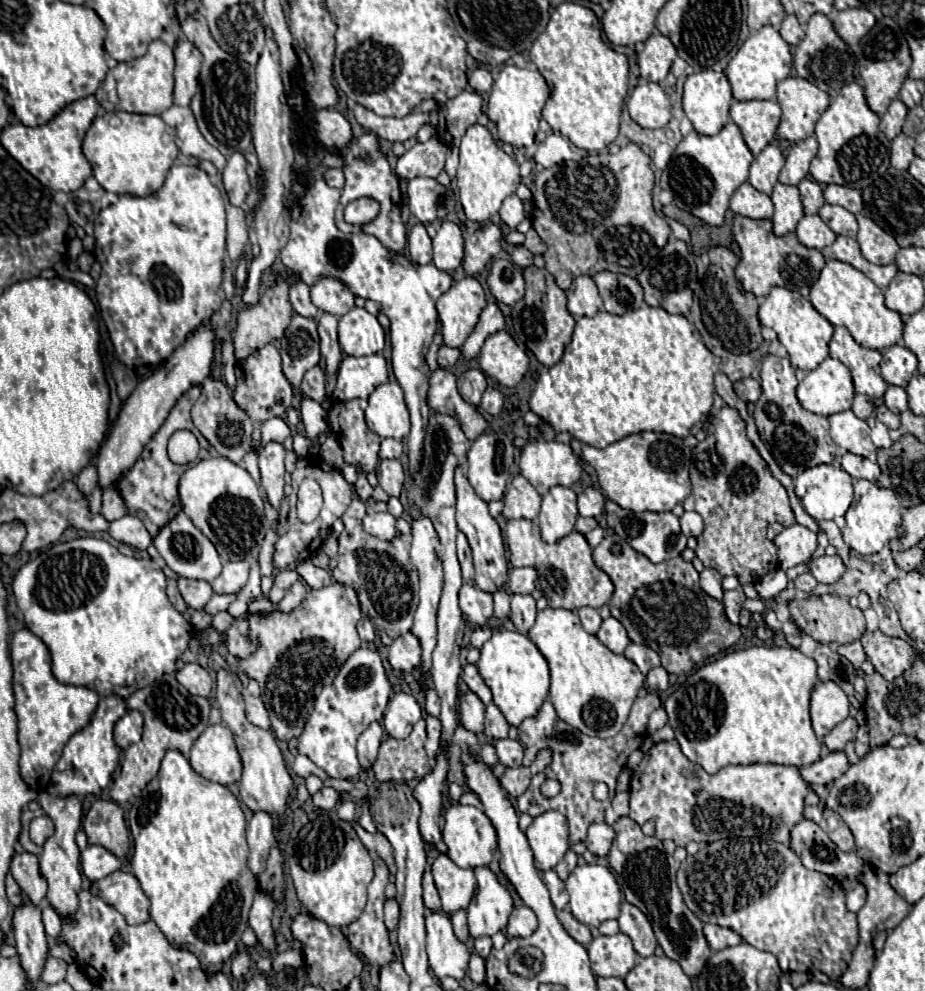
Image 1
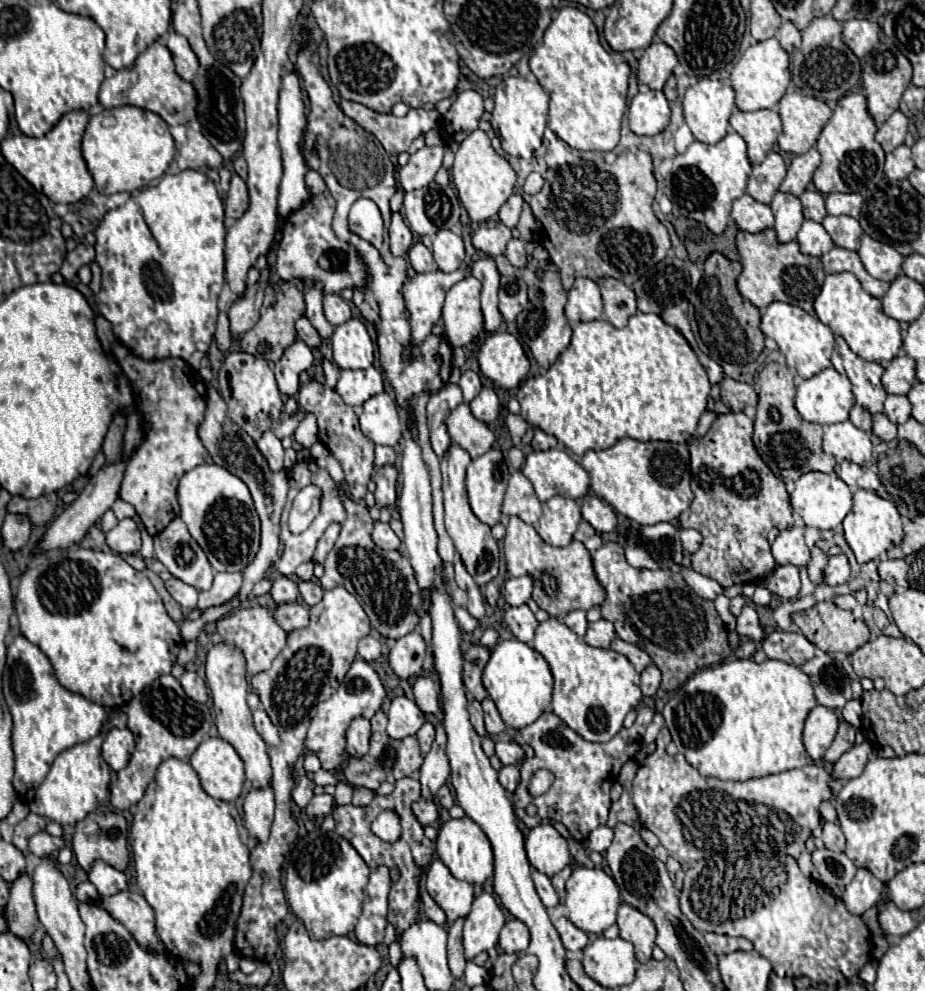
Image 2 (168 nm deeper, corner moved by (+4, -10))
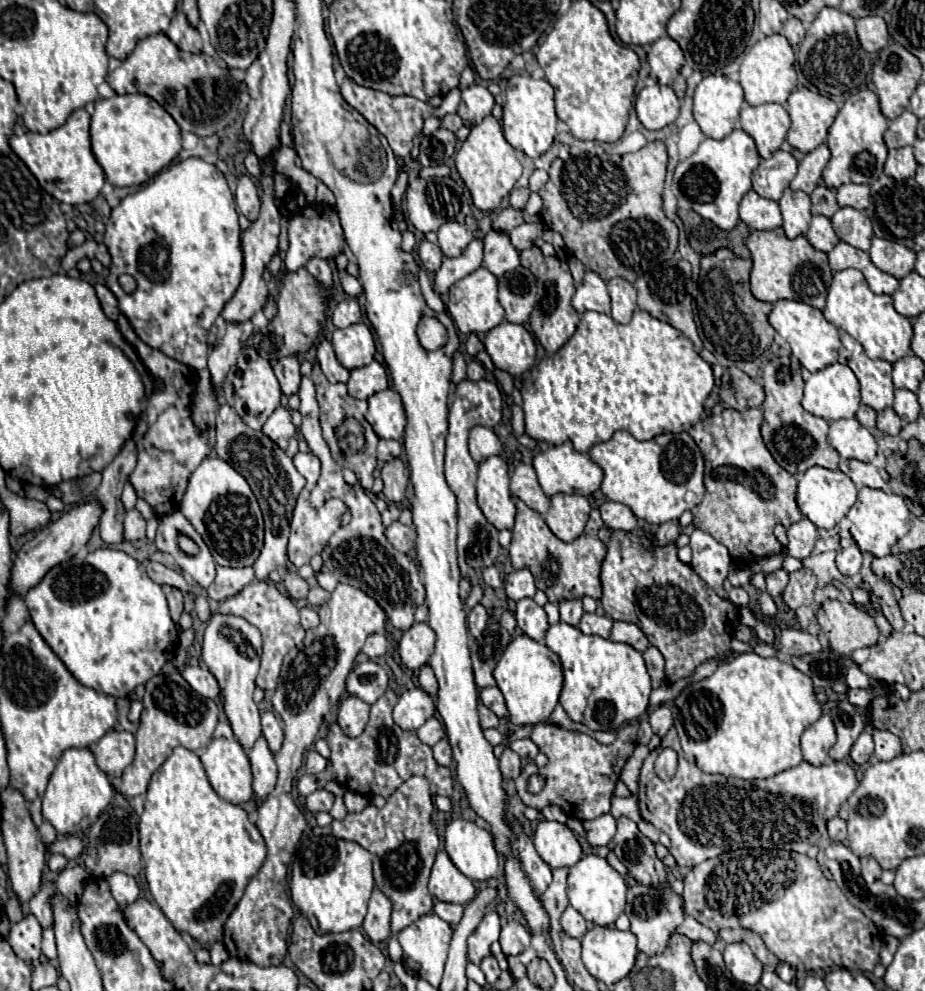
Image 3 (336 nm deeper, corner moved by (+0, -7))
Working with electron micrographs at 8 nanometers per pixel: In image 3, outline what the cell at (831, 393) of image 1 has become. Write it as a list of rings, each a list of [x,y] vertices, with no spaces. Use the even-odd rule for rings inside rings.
[[[834,362],[824,370],[814,372],[806,380],[802,406],[806,412],[820,416],[828,422],[854,418],[860,406],[860,384],[854,372]]]

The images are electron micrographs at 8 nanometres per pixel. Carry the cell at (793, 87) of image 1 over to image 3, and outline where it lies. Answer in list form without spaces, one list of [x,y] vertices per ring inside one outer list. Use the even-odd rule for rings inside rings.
[[[796,88],[786,100],[792,126],[786,140],[800,152],[812,152],[826,140],[828,128],[838,114],[838,106],[822,94],[810,92],[808,88]]]

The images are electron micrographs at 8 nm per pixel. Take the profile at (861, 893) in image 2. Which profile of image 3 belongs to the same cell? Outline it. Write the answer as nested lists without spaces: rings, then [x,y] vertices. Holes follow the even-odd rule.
[[[862,858],[860,862],[862,862],[862,878],[868,884],[876,882],[882,876],[882,868],[880,868],[880,864],[874,858]]]

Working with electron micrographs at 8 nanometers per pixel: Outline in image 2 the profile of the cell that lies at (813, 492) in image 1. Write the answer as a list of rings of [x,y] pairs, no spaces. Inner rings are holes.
[[[806,473],[796,481],[796,489],[790,495],[792,509],[802,517],[806,527],[816,527],[816,529],[834,529],[836,525],[842,523],[842,519],[848,515],[852,509],[852,491],[848,485],[836,475],[836,473]]]

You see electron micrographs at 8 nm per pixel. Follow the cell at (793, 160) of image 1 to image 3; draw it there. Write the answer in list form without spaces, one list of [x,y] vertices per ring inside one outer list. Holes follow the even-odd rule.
[[[826,144],[808,152],[804,156],[804,160],[798,164],[798,174],[790,182],[790,188],[810,194],[818,186],[818,180],[822,176],[822,168],[828,164],[828,160],[830,160],[830,150]]]

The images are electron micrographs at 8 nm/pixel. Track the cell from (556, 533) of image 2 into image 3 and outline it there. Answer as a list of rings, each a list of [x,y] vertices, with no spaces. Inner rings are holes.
[[[556,494],[550,498],[550,510],[544,520],[554,536],[572,542],[584,532],[590,510],[592,508],[584,496]]]

